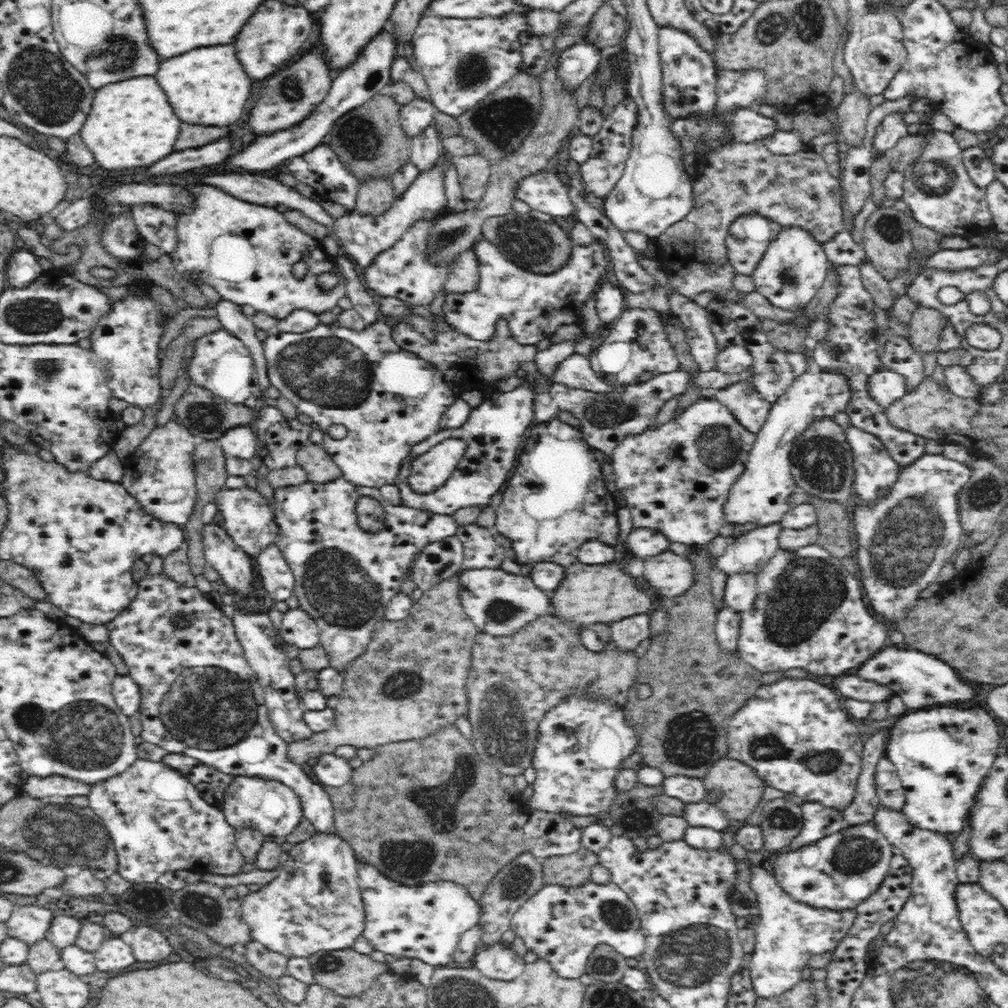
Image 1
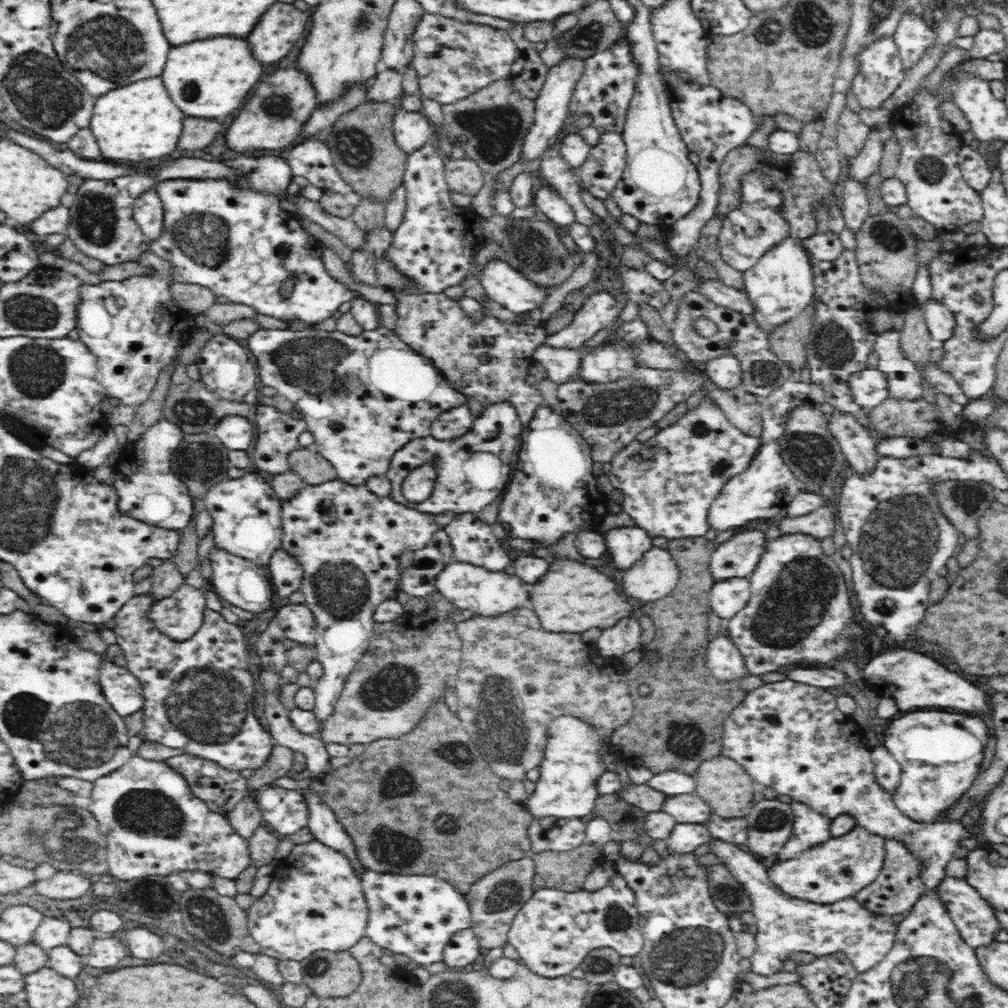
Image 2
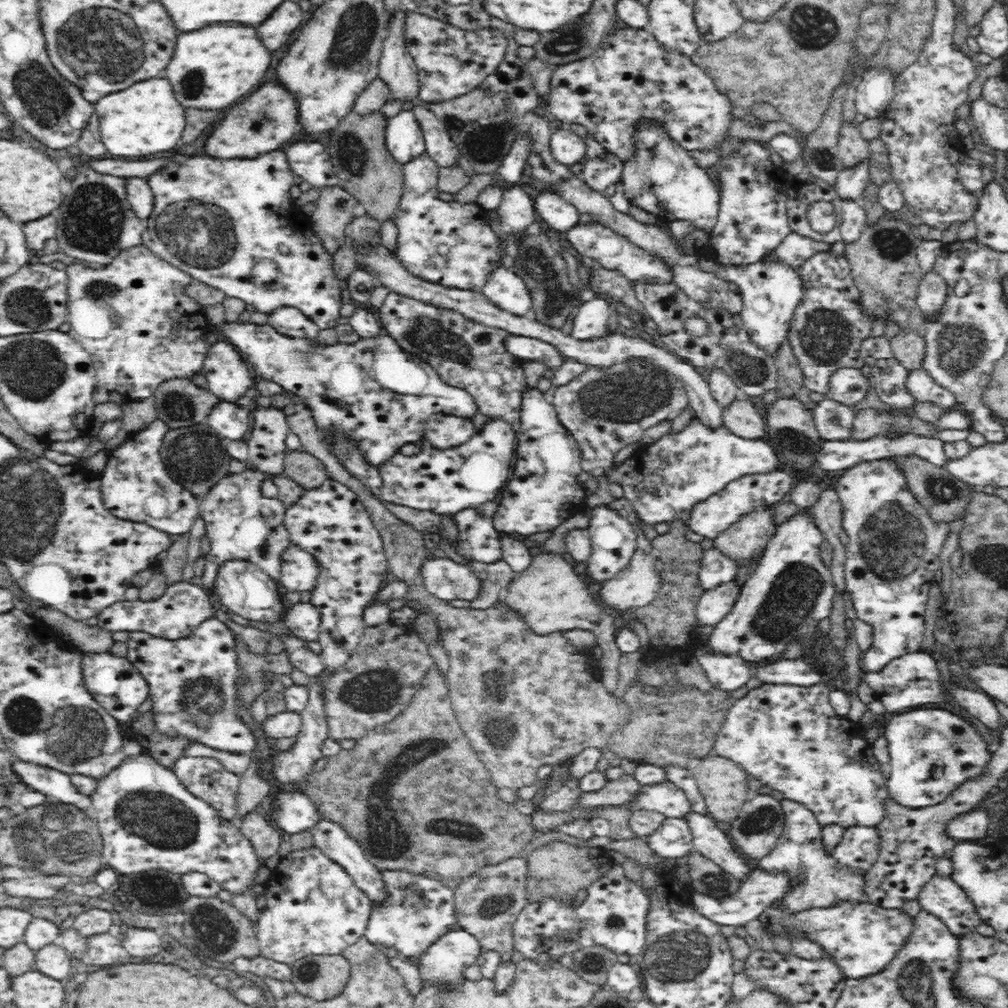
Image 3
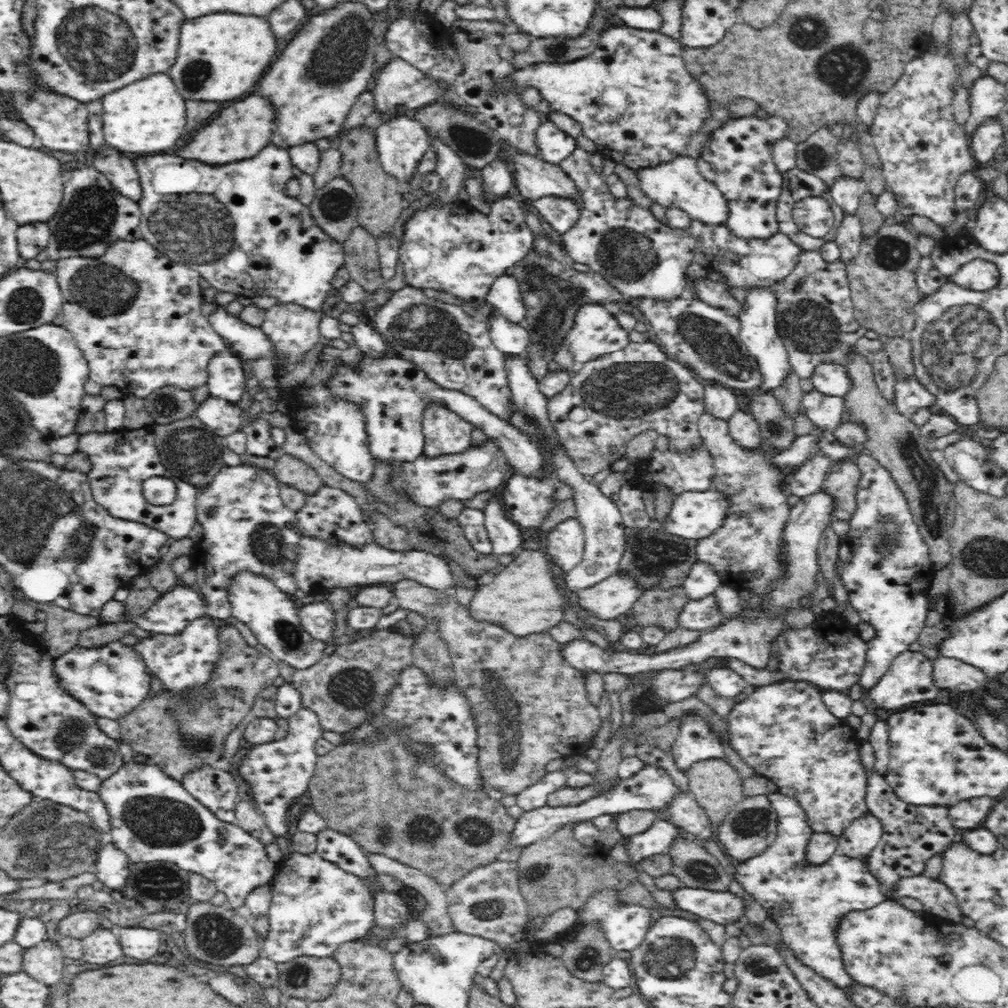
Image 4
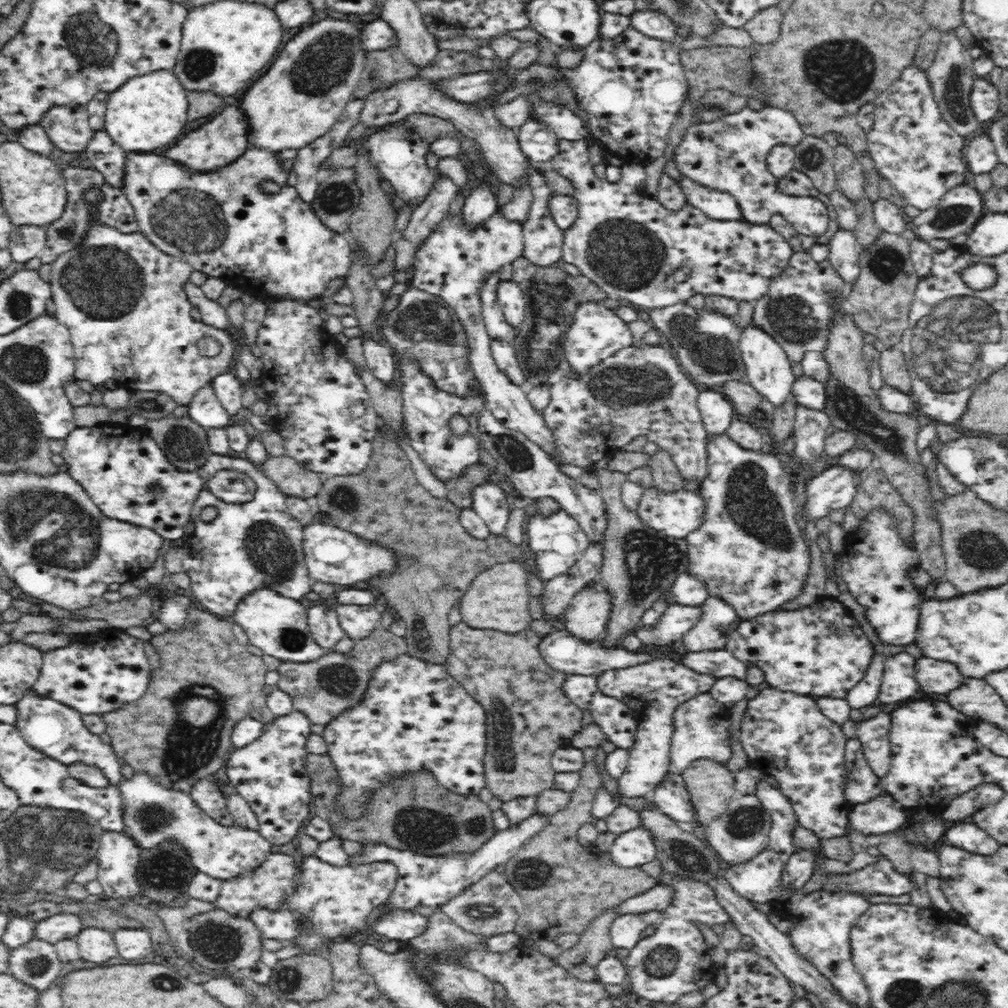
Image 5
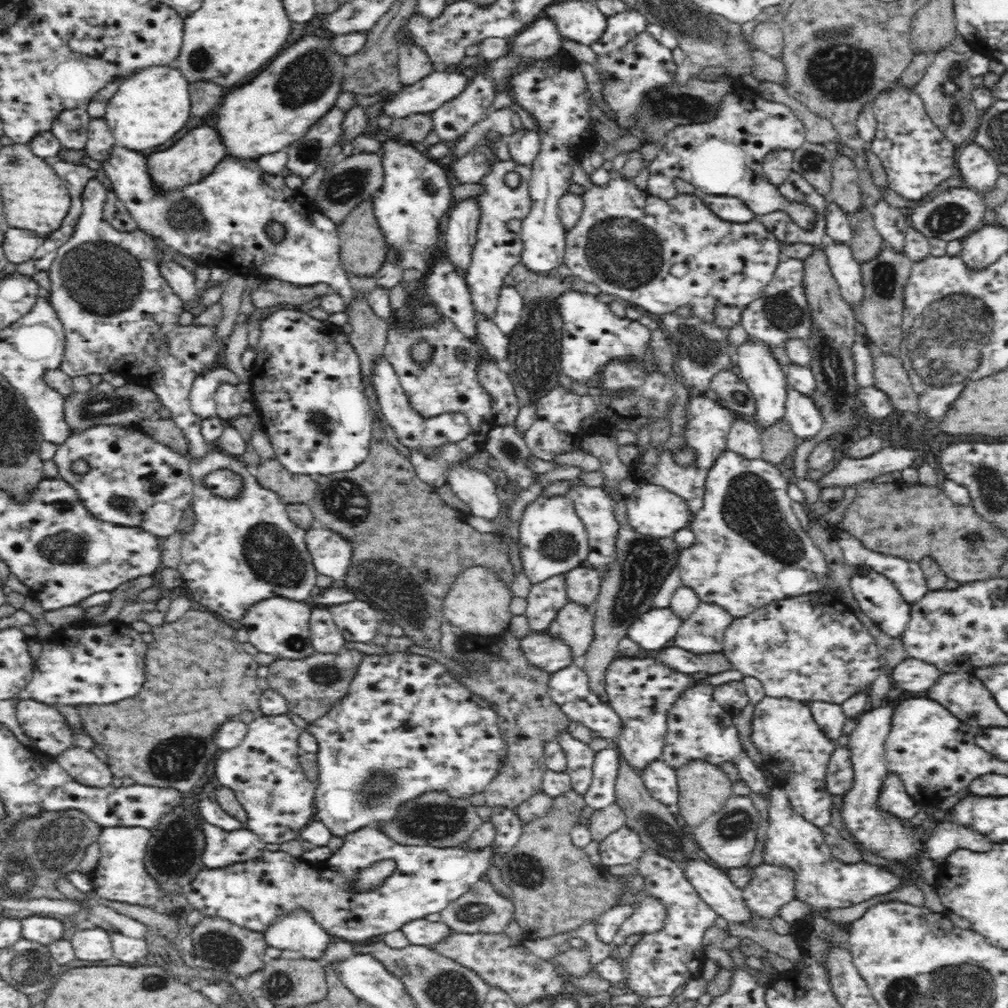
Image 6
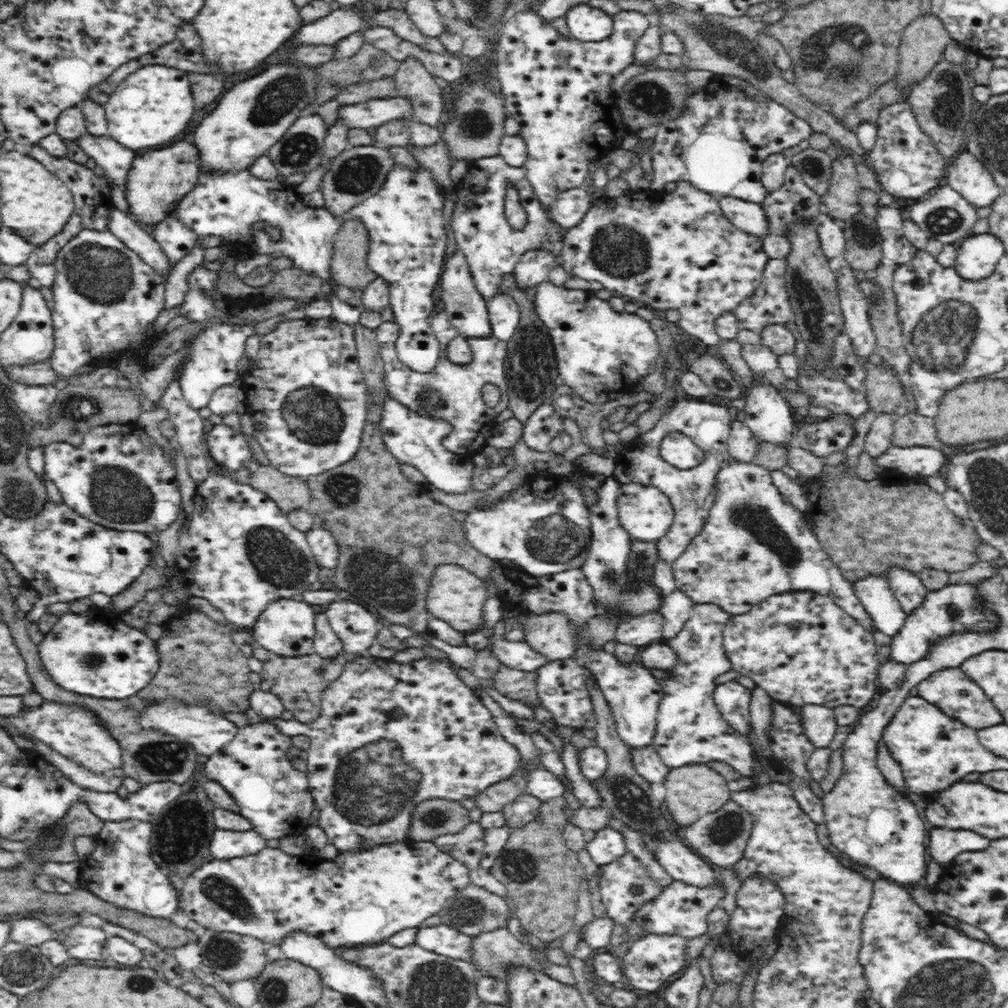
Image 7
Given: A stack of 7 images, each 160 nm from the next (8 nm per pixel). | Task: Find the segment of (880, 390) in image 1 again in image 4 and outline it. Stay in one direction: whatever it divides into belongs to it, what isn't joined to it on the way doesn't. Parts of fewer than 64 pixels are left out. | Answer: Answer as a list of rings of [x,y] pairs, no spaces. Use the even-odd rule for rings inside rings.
[[[821,364],[816,368],[812,382],[814,390],[828,396],[842,396],[852,390],[852,377],[846,365]]]

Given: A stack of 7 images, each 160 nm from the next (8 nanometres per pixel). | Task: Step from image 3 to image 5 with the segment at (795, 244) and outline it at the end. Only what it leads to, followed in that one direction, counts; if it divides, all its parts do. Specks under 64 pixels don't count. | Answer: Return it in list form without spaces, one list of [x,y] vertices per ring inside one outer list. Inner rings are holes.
[[[560,138],[558,150],[558,154],[542,167],[552,168],[570,180],[579,208],[574,224],[562,232],[562,262],[574,264],[581,274],[604,290],[610,290],[610,296],[614,298],[644,308],[664,308],[686,302],[696,293],[704,296],[712,293],[754,303],[768,292],[772,280],[782,274],[795,253],[792,245],[770,226],[754,226],[742,220],[712,220],[689,204],[678,212],[666,210],[658,200],[639,192],[638,187],[645,178],[643,165],[622,166],[621,179],[617,183],[596,177],[584,139]]]

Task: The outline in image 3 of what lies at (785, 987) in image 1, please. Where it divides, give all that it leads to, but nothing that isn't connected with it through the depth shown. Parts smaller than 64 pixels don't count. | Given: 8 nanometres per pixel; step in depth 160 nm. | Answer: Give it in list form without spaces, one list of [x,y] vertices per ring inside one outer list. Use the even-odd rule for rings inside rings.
[[[693,812],[686,816],[694,837],[693,848],[713,860],[722,870],[741,883],[746,882],[753,871],[746,860],[736,852],[735,846],[714,819]],[[854,899],[836,901],[828,907],[810,907],[804,911],[788,911],[784,904],[772,903],[764,908],[757,919],[765,926],[765,931],[770,939],[789,941],[805,939],[820,947],[822,951],[838,961],[838,965],[842,967],[842,971],[850,979],[862,978],[880,972],[892,960],[896,951],[900,950],[913,926],[913,918],[906,914],[903,909],[880,908],[868,902]]]

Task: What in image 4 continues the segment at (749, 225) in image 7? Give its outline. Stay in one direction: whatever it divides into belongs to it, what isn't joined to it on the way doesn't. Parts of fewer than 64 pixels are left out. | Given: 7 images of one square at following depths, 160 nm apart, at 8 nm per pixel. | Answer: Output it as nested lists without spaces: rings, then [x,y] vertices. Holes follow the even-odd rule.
[[[688,155],[677,156],[674,160],[665,161],[652,167],[636,170],[640,180],[640,192],[650,198],[652,203],[662,208],[677,208],[685,212],[691,220],[701,222],[709,227],[722,225],[729,214],[729,205],[718,188],[709,182],[700,172],[696,159]]]

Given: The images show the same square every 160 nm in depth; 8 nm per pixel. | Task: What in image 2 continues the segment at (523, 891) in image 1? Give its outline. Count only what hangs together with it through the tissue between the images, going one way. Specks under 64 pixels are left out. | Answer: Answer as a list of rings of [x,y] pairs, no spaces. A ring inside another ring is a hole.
[[[526,855],[503,864],[476,881],[466,894],[471,910],[472,928],[484,948],[496,948],[507,943],[507,934],[513,917],[533,894],[535,862],[532,855]]]

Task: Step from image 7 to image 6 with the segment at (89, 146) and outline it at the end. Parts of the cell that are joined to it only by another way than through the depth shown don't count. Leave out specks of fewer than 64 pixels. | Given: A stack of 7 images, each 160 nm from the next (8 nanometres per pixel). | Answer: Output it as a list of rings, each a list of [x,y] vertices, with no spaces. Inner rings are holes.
[[[112,148],[112,154],[101,168],[106,171],[112,182],[113,192],[128,209],[137,228],[148,236],[160,238],[172,252],[180,254],[186,260],[197,262],[205,272],[211,267],[222,267],[232,275],[258,276],[258,278],[282,280],[290,282],[296,288],[310,288],[316,284],[328,284],[330,291],[336,291],[348,300],[353,296],[350,286],[350,274],[343,261],[340,260],[340,235],[338,229],[329,218],[322,214],[309,198],[305,198],[300,189],[291,190],[281,173],[270,174],[262,167],[258,159],[244,159],[236,155],[227,155],[209,176],[196,184],[165,192],[157,185],[151,171],[148,154],[138,154],[126,148]],[[268,224],[280,224],[284,228],[284,238],[274,240],[268,236]]]

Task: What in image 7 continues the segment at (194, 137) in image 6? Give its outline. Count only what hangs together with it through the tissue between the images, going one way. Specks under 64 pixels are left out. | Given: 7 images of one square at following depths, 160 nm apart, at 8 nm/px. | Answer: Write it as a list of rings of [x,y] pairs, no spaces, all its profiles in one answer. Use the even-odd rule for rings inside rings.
[[[182,140],[170,148],[152,150],[138,156],[129,173],[129,184],[125,193],[129,214],[139,224],[150,226],[168,218],[179,200],[196,187],[202,171],[200,149],[192,140]]]

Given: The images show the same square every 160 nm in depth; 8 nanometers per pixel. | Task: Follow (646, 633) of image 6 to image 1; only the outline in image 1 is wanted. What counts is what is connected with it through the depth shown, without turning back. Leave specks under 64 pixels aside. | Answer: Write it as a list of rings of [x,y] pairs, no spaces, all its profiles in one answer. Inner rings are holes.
[[[736,573],[727,575],[724,601],[728,607],[743,614],[754,604],[757,598],[756,573]]]

